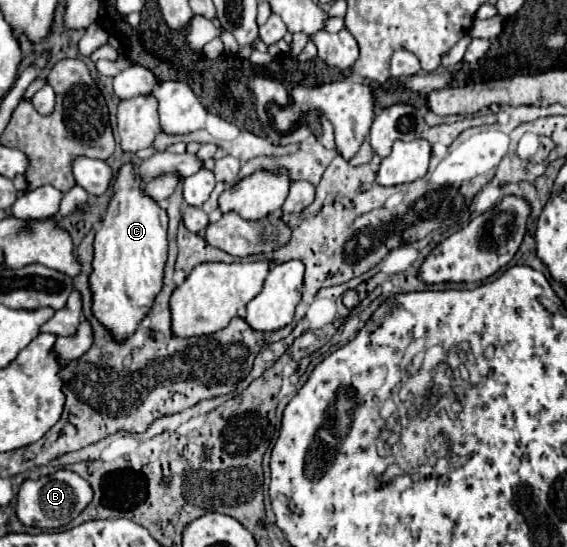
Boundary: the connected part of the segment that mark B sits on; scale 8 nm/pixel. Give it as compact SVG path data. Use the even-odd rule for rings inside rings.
M58 470L52 476L42 476L38 480L26 480L18 490L16 514L24 526L34 528L60 528L70 524L92 500L90 484L70 470Z

